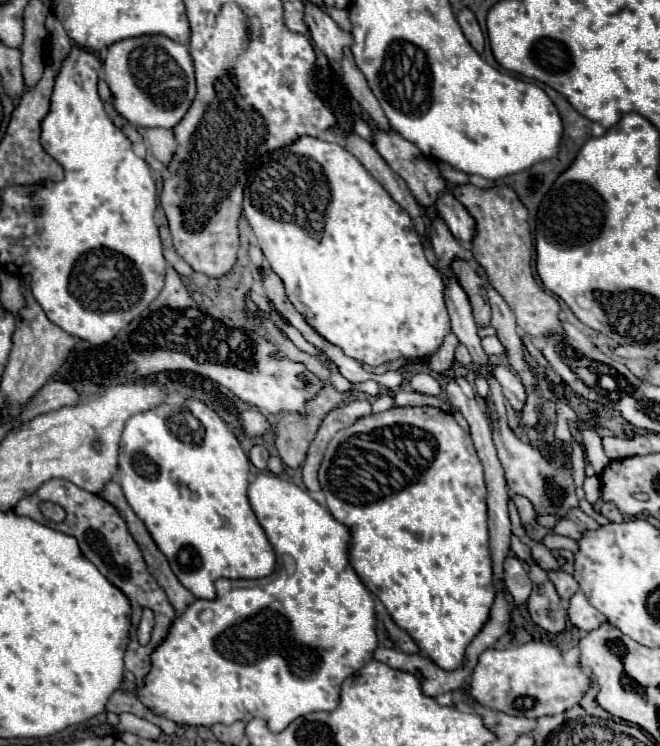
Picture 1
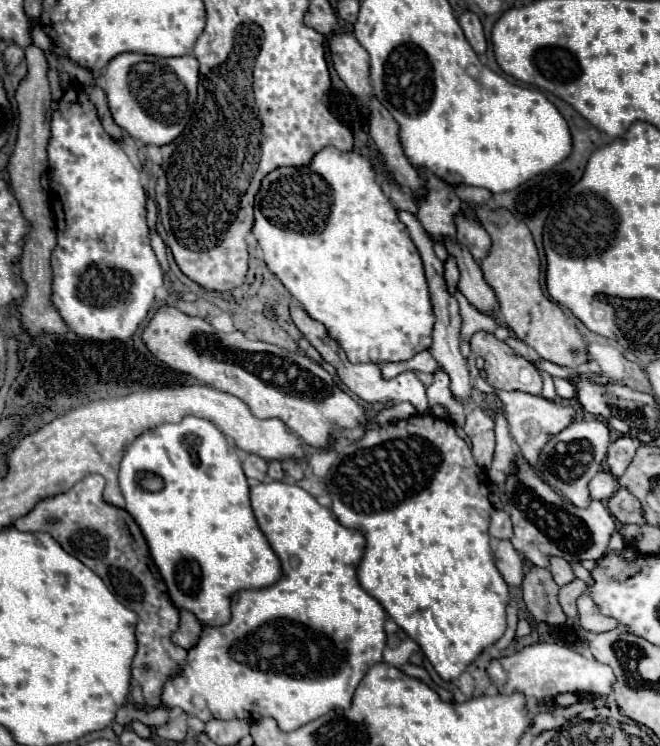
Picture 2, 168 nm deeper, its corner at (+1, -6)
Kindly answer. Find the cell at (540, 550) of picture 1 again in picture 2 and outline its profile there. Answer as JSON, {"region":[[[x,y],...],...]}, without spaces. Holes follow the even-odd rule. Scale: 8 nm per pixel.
{"region":[[[559,557],[551,559],[549,571],[551,571],[557,585],[567,585],[567,583],[571,583],[575,579],[575,573],[573,573],[571,565],[565,559],[559,559]]]}

